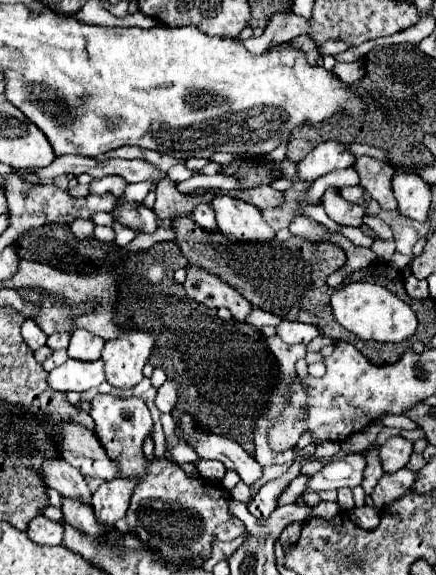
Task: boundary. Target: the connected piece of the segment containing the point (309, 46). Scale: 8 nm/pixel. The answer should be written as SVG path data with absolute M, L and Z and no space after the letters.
M299 36L299 38L291 40L289 44L293 44L293 46L301 48L301 50L307 54L307 60L309 60L309 64L311 64L311 62L313 62L313 64L317 64L317 56L321 56L321 52L319 52L317 44L315 44L315 42L313 42L309 36Z

